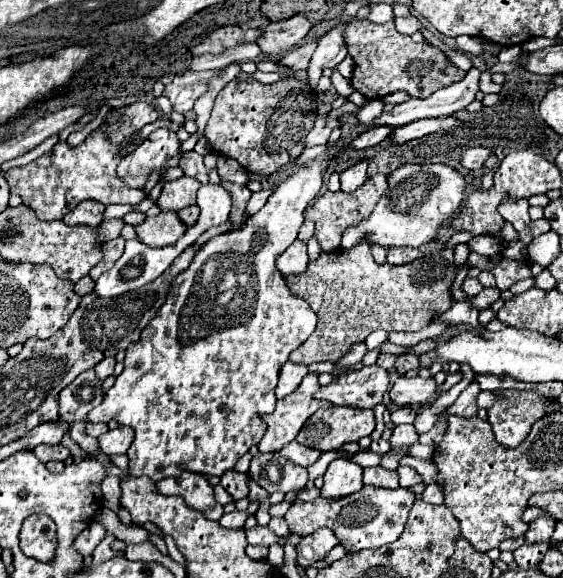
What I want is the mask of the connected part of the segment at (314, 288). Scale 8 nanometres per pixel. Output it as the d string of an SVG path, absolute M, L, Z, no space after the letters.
M358 244L348 252L340 248L332 252L322 250L316 260L308 262L306 274L286 278L290 292L304 298L318 316L314 334L290 354L290 362L306 366L312 362L334 362L378 328L386 332L416 332L424 328L434 312L450 308L450 286L456 274L458 268L450 250L436 250L422 260L402 266L378 266L368 244Z

